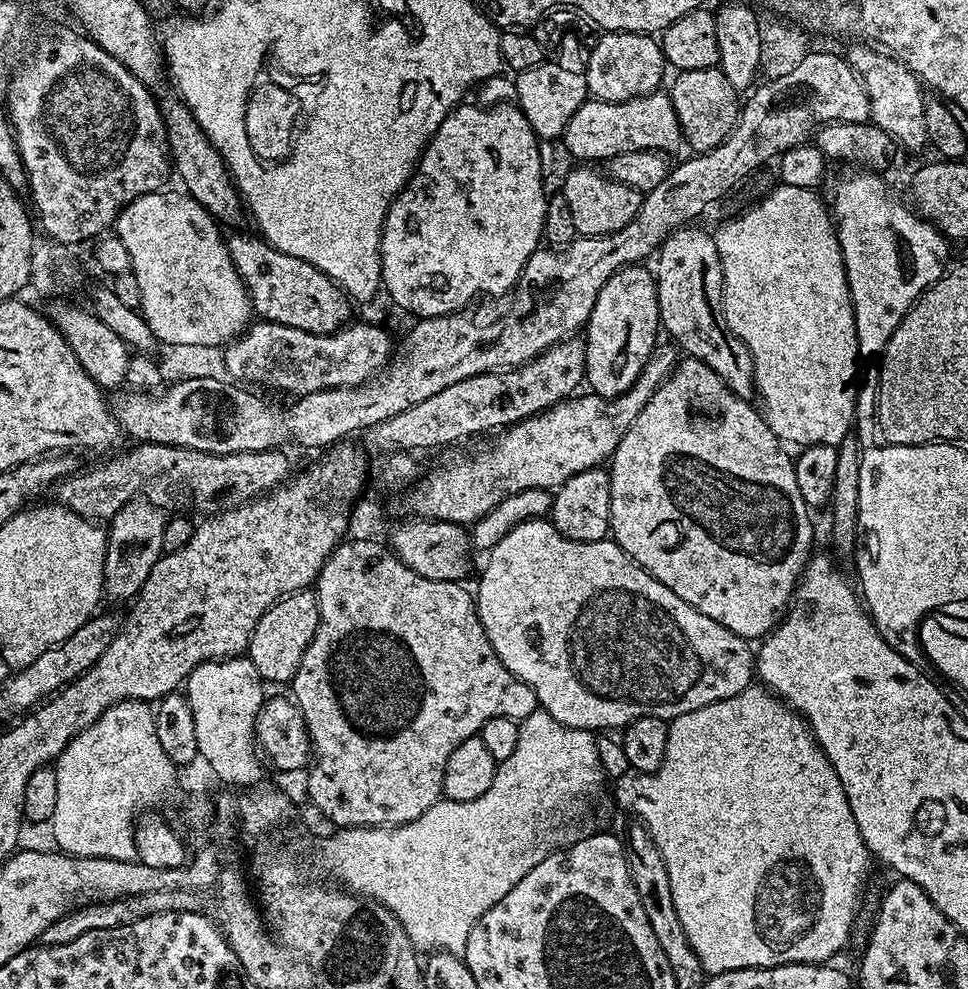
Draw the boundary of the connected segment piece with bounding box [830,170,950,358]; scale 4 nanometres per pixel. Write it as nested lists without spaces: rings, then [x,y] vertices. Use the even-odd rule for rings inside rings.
[[[856,170],[836,188],[836,201],[830,204],[830,215],[836,225],[836,237],[840,242],[846,278],[852,295],[854,306],[854,326],[858,334],[858,350],[861,357],[879,357],[890,342],[894,330],[902,322],[902,318],[920,299],[925,288],[939,282],[946,272],[944,263],[948,260],[949,241],[933,225],[919,215],[911,207],[908,208],[900,200],[892,197],[883,175],[872,170]]]

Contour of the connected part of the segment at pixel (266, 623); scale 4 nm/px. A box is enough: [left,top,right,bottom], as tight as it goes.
[246,591,319,685]

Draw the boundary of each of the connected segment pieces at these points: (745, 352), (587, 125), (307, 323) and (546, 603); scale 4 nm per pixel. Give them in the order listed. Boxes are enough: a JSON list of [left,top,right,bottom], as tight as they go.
[[654,226,756,401],[562,90,682,162],[226,232,349,334],[474,518,754,734]]

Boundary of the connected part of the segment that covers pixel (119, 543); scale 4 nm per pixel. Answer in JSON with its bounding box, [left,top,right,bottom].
[104,498,165,601]

